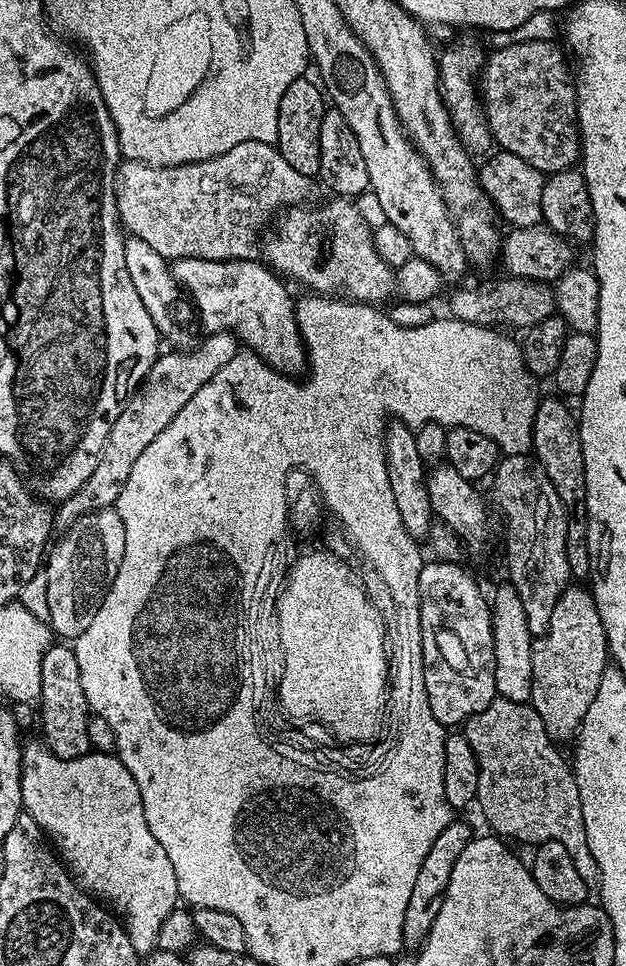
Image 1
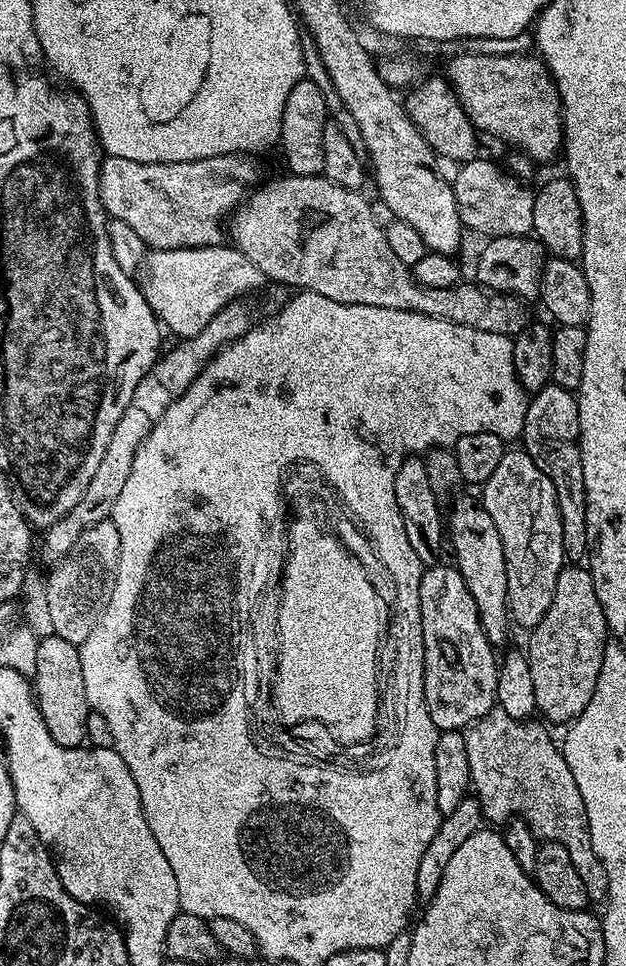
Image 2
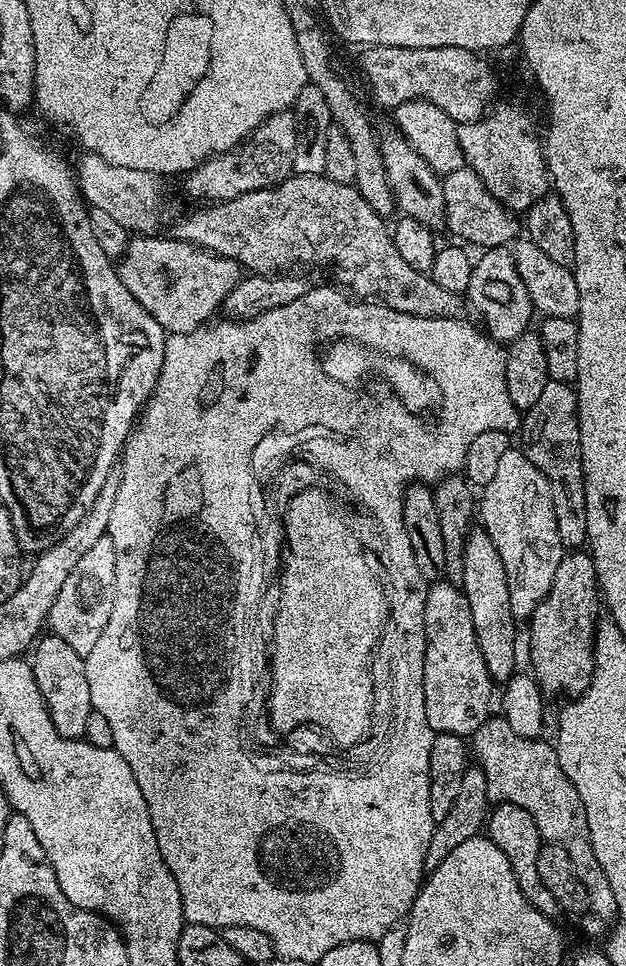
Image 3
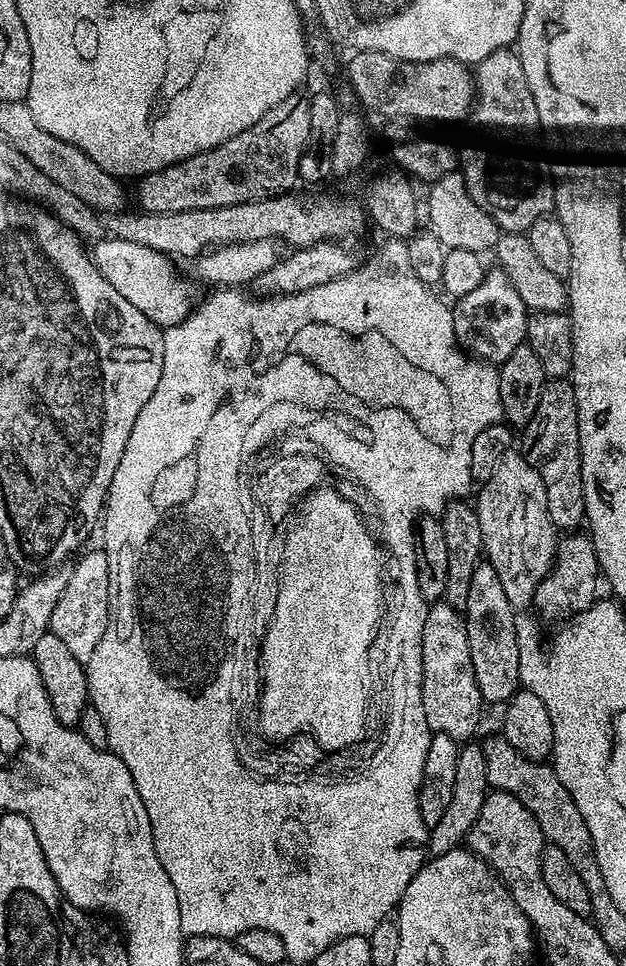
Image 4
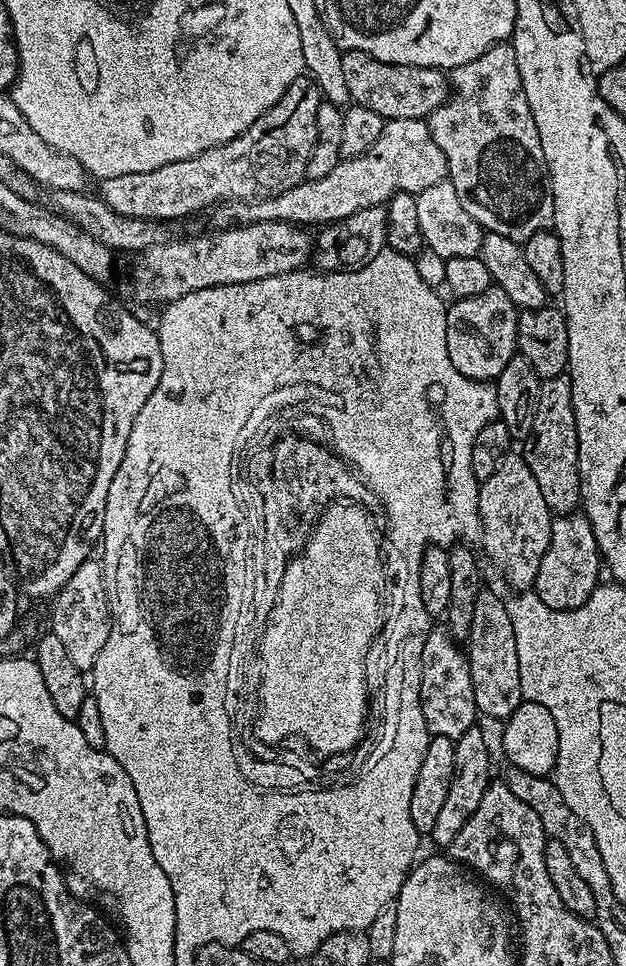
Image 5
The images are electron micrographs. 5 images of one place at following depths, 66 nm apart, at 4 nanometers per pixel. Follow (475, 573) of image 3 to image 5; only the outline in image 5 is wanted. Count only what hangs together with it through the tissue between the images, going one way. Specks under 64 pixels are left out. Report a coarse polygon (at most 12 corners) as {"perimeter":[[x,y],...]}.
{"perimeter":[[478,594],[466,655],[477,713],[524,699],[507,603]]}

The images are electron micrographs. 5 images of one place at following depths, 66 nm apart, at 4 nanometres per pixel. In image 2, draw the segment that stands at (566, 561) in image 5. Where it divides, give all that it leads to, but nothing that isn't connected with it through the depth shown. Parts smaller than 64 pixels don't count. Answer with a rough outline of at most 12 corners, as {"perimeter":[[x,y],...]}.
{"perimeter":[[565,566],[527,633],[536,712],[567,726],[598,686],[606,614]]}

